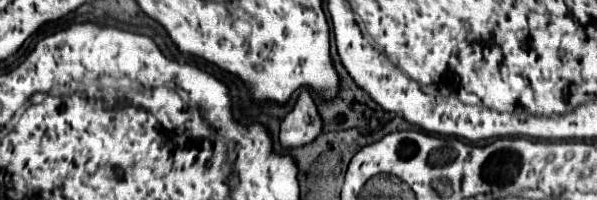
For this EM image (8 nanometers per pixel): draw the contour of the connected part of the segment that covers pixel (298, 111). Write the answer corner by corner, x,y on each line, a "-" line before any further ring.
302,91
294,109
284,117
280,125
280,143
284,147
300,147
314,141
322,133
322,117
310,95

